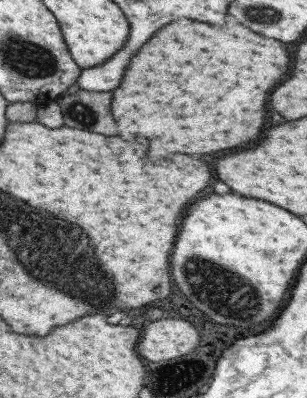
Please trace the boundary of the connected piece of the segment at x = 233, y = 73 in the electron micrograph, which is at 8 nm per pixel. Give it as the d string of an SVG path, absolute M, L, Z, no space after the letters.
M189 19L171 21L169 25L159 29L159 33L155 33L151 37L151 41L147 41L131 57L131 61L129 61L129 65L125 69L125 77L123 77L121 85L113 91L111 111L113 111L113 117L115 117L117 127L119 127L119 137L123 137L123 139L129 139L129 137L145 137L145 139L149 139L149 153L153 153L153 157L157 157L157 159L161 159L165 155L171 155L171 153L219 153L219 151L227 151L227 149L245 147L245 145L249 145L249 143L253 143L253 141L257 141L261 137L259 131L263 129L263 123L267 119L265 117L267 95L269 95L269 91L273 87L277 87L287 77L289 61L291 61L289 51L285 49L285 45L281 41L275 41L275 39L269 39L269 37L261 37L261 35L249 31L247 27L239 25L239 23L235 23L235 25L227 23L227 25L219 27L219 25L207 25L207 23L189 21Z

